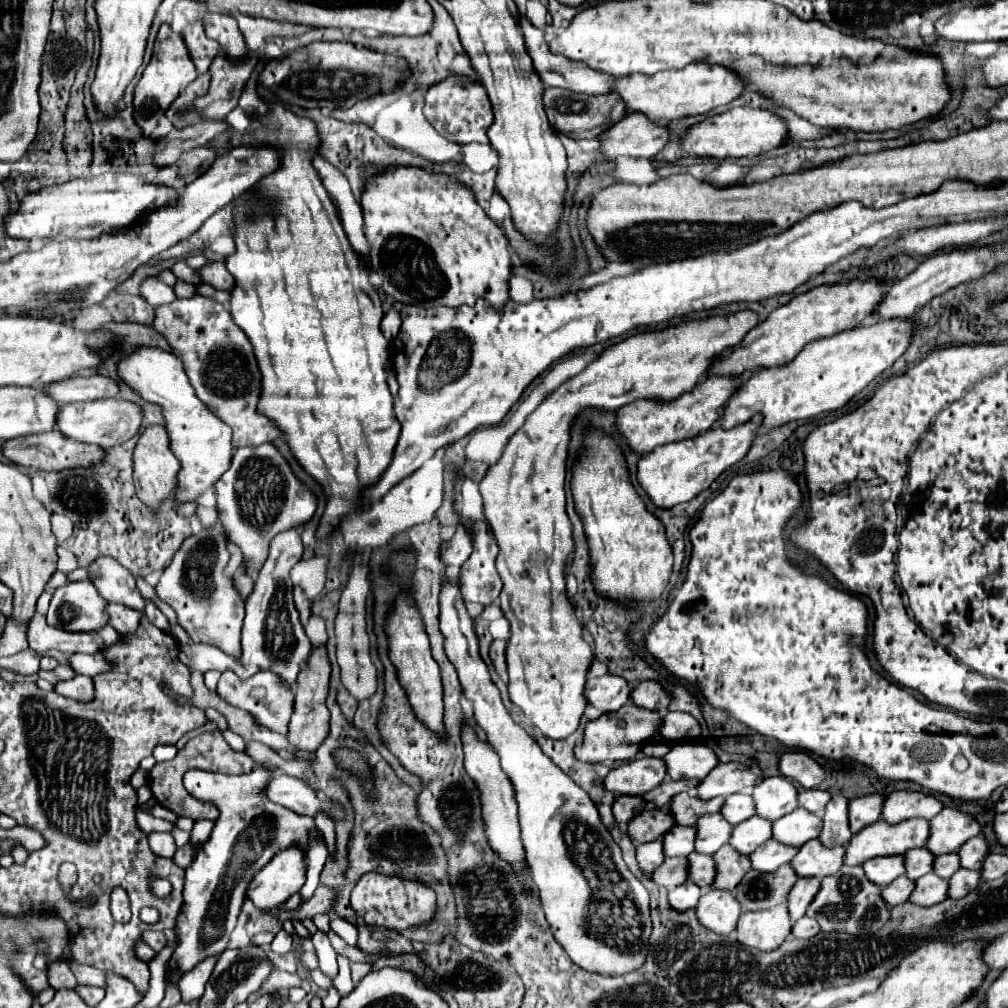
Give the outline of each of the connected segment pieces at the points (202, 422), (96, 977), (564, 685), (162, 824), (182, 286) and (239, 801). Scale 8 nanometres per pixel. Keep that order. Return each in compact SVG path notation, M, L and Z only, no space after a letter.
M136 346L132 352L118 360L118 378L132 388L146 402L158 404L164 416L164 428L170 438L170 450L180 460L178 482L174 488L174 498L178 502L196 502L206 490L214 488L214 480L226 472L232 456L232 432L230 426L222 424L194 394L188 382L184 366L172 352L154 346Z
M68 934L64 950L62 950L62 960L68 962L78 984L106 988L104 972L94 966L76 962L71 954L71 944L70 934Z
M742 310L730 316L708 316L702 320L682 320L664 330L640 332L618 344L608 346L586 370L560 384L532 414L526 416L522 428L508 440L502 458L494 464L484 480L480 492L484 500L484 516L500 546L496 558L498 574L504 582L500 592L500 608L510 622L510 640L506 646L508 664L508 694L510 700L522 708L524 716L548 738L562 740L574 734L580 726L580 718L588 706L584 696L586 676L592 666L592 650L582 636L582 624L574 616L574 604L566 594L566 566L574 550L572 524L566 514L566 450L570 442L570 422L586 406L618 410L640 398L670 400L682 392L690 392L698 382L708 376L710 364L718 360L728 348L742 342L742 338L760 322L760 316L752 310Z
M140 810L136 812L136 822L138 822L138 826L142 828L142 832L146 832L146 834L156 832L156 830L160 830L160 832L168 832L168 830L172 828L170 822L160 820L160 818L152 818L152 816L148 816L148 814L140 812Z
M180 280L176 282L174 290L176 290L176 296L178 296L178 298L192 298L192 296L198 294L198 288L196 288L196 286L190 286L190 284L180 282Z
M258 764L250 774L240 776L206 770L188 770L184 774L184 788L190 796L214 804L220 816L214 822L210 838L196 848L192 864L184 870L184 902L176 916L178 944L168 960L170 968L166 968L164 974L168 986L178 986L180 978L196 964L208 956L218 956L228 948L230 932L240 916L248 882L274 858L276 852L296 846L302 848L304 854L310 850L310 832L316 830L314 820L298 816L266 798L266 784L272 776L274 770L264 764Z

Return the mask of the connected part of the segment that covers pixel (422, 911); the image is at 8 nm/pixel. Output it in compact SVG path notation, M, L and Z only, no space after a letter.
M368 872L354 886L350 908L356 912L356 916L364 918L368 926L402 932L406 928L420 928L424 924L430 924L436 918L436 894L430 890L428 884L418 880Z

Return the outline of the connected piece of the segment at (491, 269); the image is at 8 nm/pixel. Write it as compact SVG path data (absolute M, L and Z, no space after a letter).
M414 166L394 168L374 176L368 182L362 196L362 212L364 230L372 246L372 268L380 274L384 292L396 302L430 308L460 304L472 306L478 298L484 298L492 308L502 310L510 300L508 280L514 268L508 250L510 242L476 202L472 190L462 182L446 174L432 174Z

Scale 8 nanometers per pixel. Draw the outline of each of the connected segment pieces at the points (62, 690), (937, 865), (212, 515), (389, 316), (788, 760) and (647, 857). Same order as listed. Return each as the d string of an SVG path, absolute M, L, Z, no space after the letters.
M76 674L72 680L60 682L56 686L56 692L78 702L90 702L94 698L94 680L90 676Z
M942 854L942 856L936 856L934 860L934 872L942 878L950 878L958 868L960 868L958 854Z
M198 505L196 513L202 520L202 526L214 526L218 522L219 517L216 517L216 508L205 510L205 507Z
M390 308L390 310L382 318L380 325L384 338L386 338L386 340L392 340L392 338L398 334L400 324L402 324L402 322L400 322L400 314L398 314L398 310Z
M786 752L780 758L780 772L804 788L818 788L826 778L824 768L808 752Z
M654 840L654 842L640 844L636 848L636 858L638 858L640 870L652 874L654 868L658 868L662 864L662 860L666 858L664 852L662 852L662 840Z

